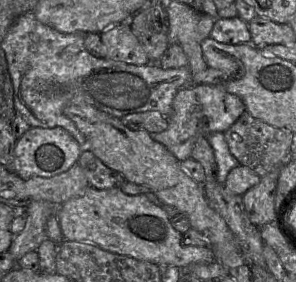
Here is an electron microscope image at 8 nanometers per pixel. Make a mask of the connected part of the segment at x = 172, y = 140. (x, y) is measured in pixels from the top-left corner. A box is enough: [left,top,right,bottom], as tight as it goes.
[150,84,246,162]

